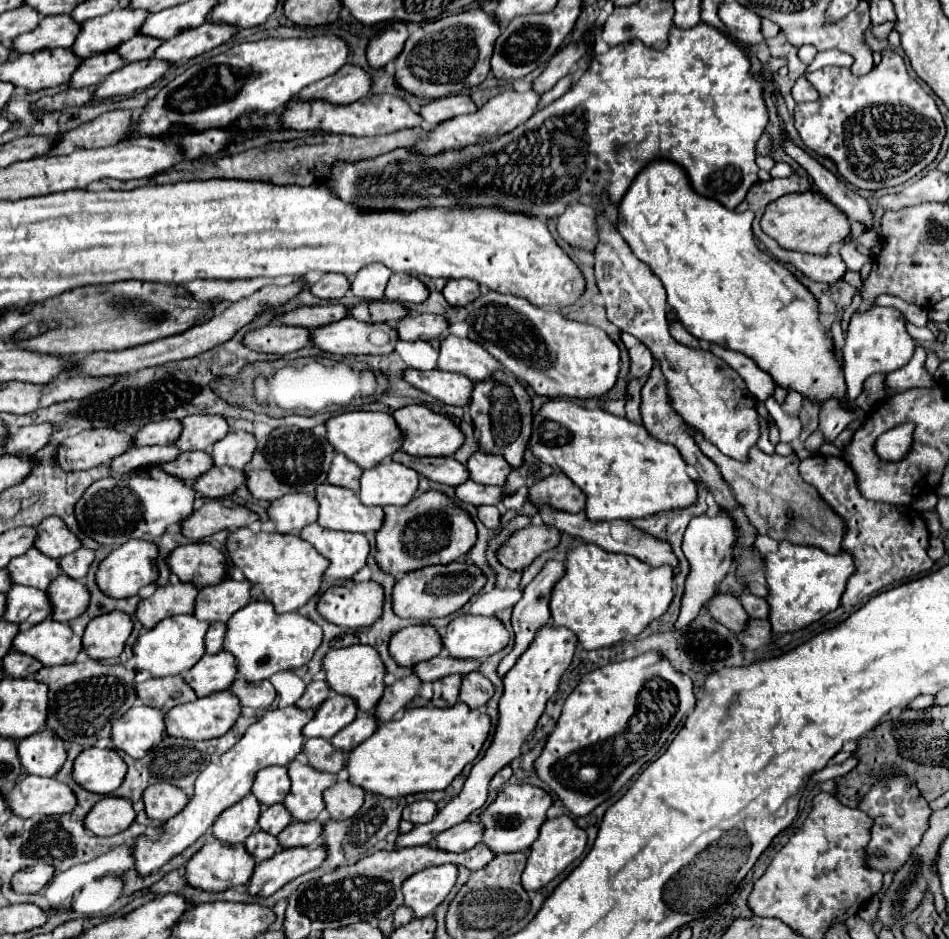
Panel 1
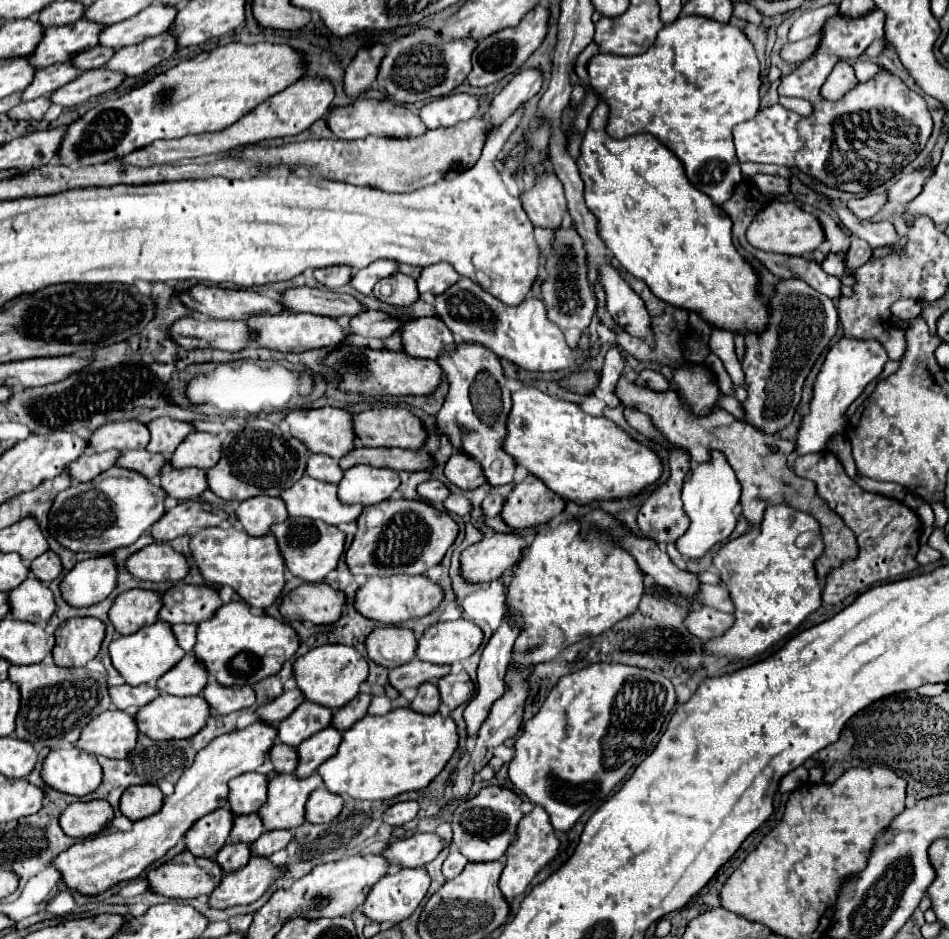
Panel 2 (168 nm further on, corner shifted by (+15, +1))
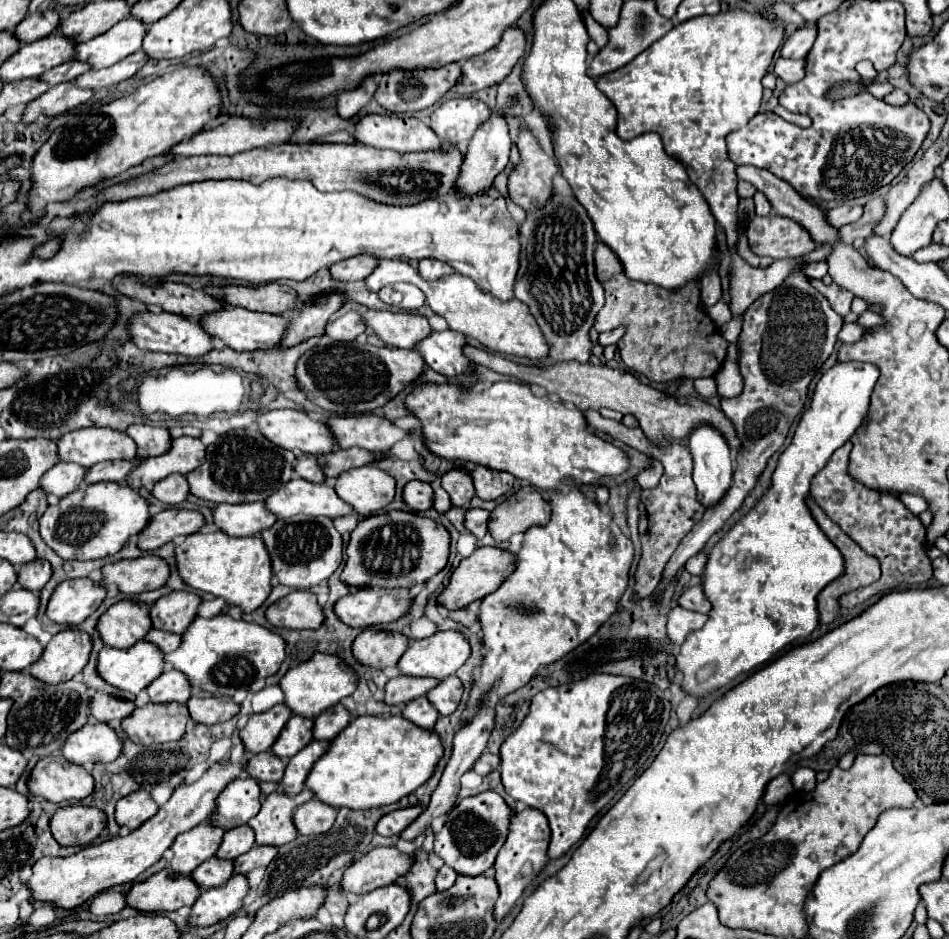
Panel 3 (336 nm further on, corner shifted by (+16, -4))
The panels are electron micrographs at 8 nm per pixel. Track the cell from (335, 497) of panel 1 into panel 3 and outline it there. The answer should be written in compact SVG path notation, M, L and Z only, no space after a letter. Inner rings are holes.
M294 477L276 493L272 493L264 501L266 509L274 513L278 519L286 519L298 513L304 515L324 515L330 519L352 515L352 507L344 503L336 491L324 483L310 483L306 479Z

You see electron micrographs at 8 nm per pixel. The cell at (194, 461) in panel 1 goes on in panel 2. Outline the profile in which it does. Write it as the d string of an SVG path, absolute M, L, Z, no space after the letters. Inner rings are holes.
M129 450L129 452L121 454L117 464L137 470L139 474L143 474L147 478L153 478L163 472L163 468L169 464L169 460L161 454L151 454L147 450Z

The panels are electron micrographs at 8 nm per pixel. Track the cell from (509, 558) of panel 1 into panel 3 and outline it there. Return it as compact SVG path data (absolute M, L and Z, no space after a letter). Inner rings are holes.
M480 547L470 557L460 561L460 565L456 567L456 571L450 577L450 585L442 591L442 595L438 595L438 603L442 607L446 607L448 611L464 609L470 603L480 601L484 595L496 591L496 587L500 587L500 583L510 575L510 571L512 571L512 553L510 551L502 551L498 547Z

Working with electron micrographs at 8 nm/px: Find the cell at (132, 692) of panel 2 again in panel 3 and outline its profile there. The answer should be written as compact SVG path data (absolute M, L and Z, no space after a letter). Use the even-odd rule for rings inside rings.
M94 693L90 699L90 717L112 727L122 740L128 739L128 737L121 729L121 721L132 711L134 711L132 701L116 699L106 693Z

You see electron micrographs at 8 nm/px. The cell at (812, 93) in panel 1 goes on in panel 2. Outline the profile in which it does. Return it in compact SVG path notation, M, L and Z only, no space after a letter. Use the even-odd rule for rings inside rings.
M781 96L781 98L779 98L779 104L785 106L787 110L793 110L793 112L797 112L797 114L803 114L803 116L809 116L811 110L813 110L813 106L811 106L807 100L803 100L803 98Z

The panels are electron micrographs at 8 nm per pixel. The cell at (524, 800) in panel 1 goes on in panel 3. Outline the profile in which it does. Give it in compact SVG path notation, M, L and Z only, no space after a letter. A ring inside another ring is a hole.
M484 791L472 797L466 797L454 805L454 809L448 813L448 821L444 823L442 831L434 837L434 853L452 867L458 875L482 875L494 865L494 859L500 851L500 847L506 841L508 825L510 825L512 811L508 809L506 801L494 793Z

